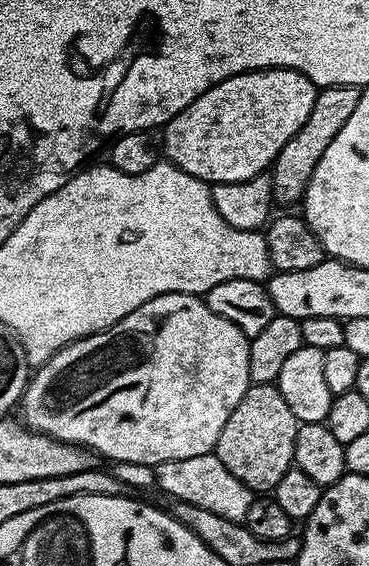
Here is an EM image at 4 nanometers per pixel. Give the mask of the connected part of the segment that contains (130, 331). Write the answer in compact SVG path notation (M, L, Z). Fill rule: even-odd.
M165 292L144 302L144 306L136 306L132 314L120 318L120 322L113 324L108 331L85 336L82 340L73 340L68 346L60 349L55 356L48 358L48 362L37 365L29 384L26 385L26 391L22 393L21 423L33 432L40 432L44 436L52 437L53 440L88 448L102 458L107 456L110 462L156 465L160 462L172 462L176 458L196 458L196 454L208 454L213 452L220 438L220 430L224 430L224 422L228 422L228 414L232 414L232 410L240 406L240 398L244 398L244 394L250 389L248 374L250 342L251 337L244 335L240 326L228 322L228 318L220 318L220 314L215 314L207 306L201 295L193 292Z

